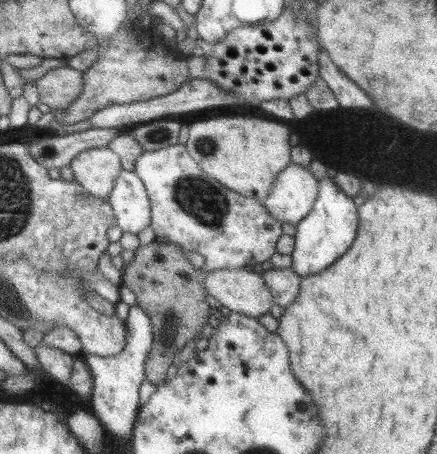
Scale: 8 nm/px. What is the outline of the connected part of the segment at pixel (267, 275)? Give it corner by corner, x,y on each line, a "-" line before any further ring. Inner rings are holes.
271,268
264,272
259,272
266,287
272,294
273,302
286,308
298,295
301,277
290,268

